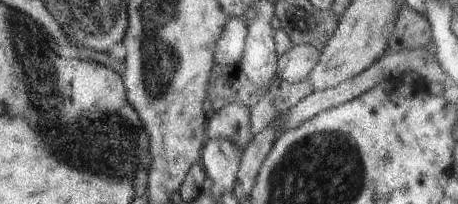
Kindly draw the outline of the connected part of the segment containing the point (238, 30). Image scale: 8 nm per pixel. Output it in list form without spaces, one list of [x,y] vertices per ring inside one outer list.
[[[240,17],[228,19],[217,41],[214,60],[224,66],[236,66],[242,59],[247,36],[247,26]]]

